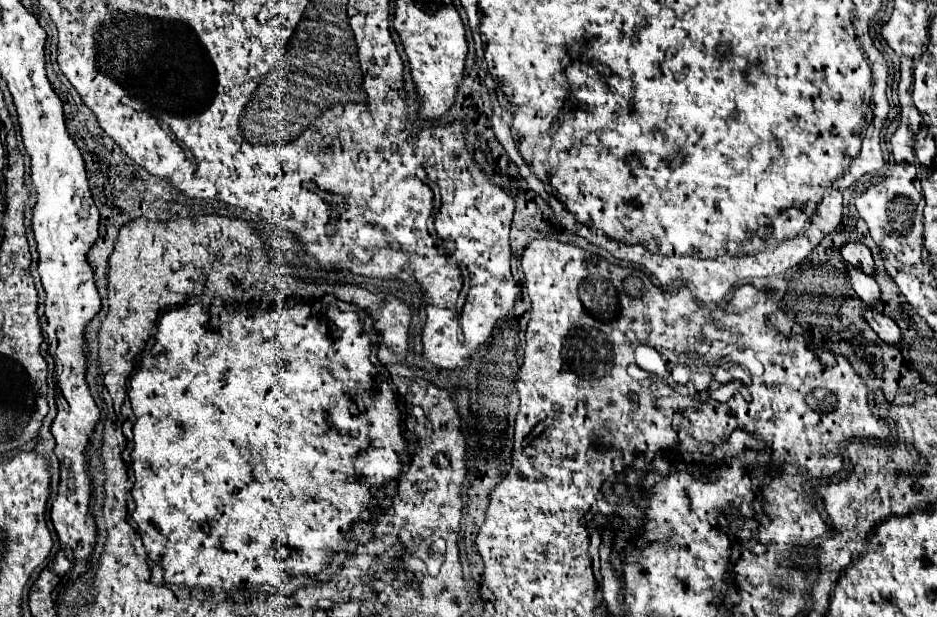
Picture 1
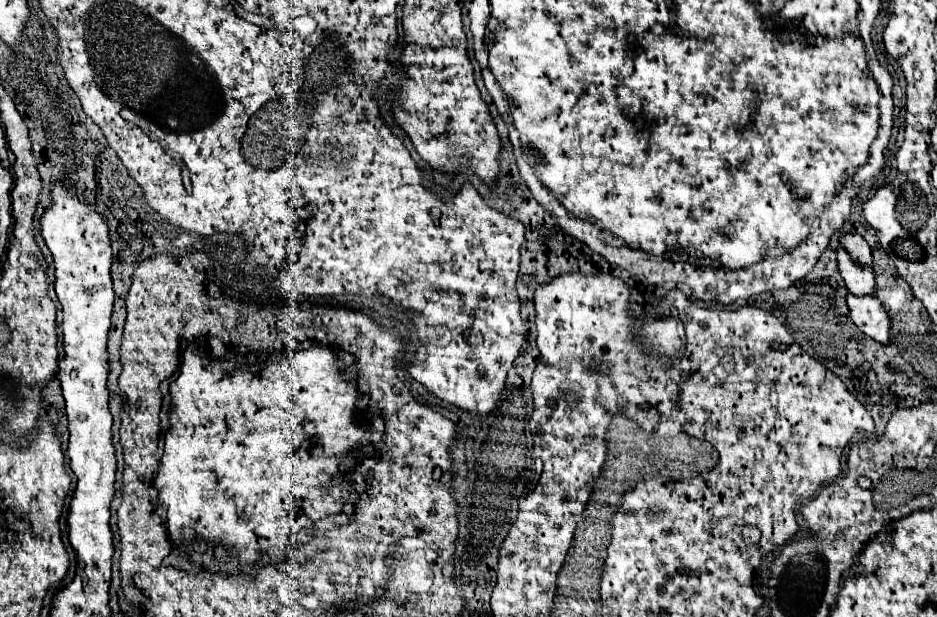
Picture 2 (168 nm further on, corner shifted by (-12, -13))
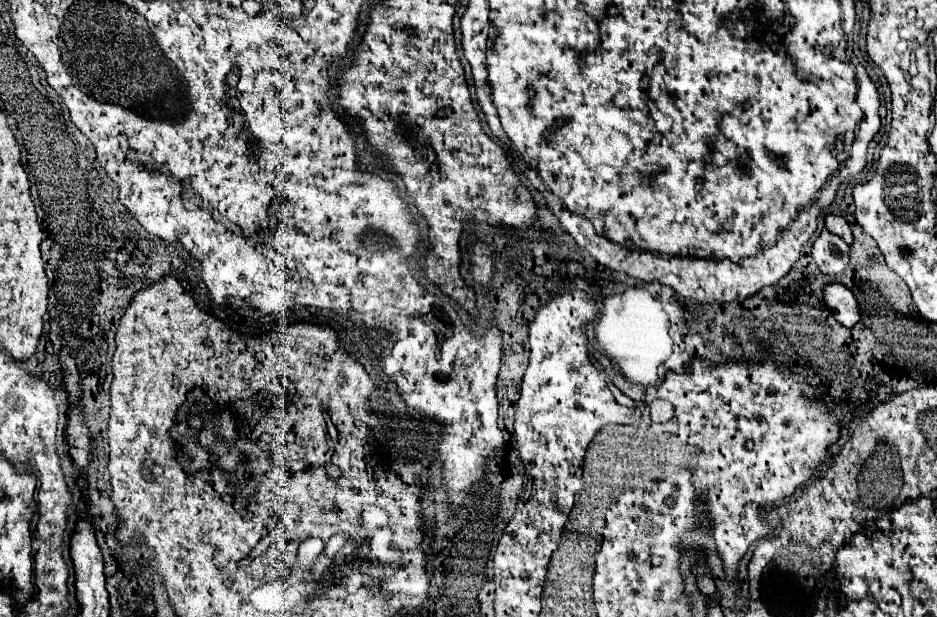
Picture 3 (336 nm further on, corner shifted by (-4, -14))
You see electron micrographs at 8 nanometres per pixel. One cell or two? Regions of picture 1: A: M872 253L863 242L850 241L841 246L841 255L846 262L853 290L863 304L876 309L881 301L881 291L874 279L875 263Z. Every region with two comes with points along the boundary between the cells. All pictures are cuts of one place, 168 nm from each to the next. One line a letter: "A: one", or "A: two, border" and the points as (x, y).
A: two, border (846, 264), (851, 264), (860, 271), (873, 276)

